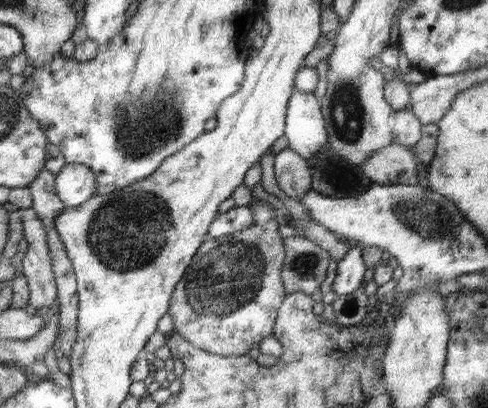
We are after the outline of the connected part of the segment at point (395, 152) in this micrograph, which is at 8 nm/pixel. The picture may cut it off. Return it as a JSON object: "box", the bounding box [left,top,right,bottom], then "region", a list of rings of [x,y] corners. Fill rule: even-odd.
{"box":[360,141,418,185],"region":[[[393,141],[372,152],[360,167],[371,182],[379,185],[418,185],[418,164],[410,148]]]}

